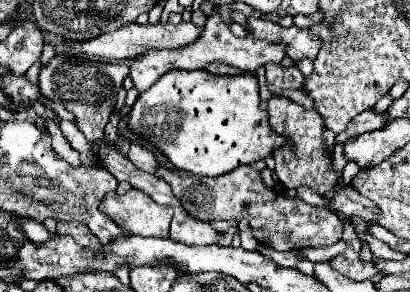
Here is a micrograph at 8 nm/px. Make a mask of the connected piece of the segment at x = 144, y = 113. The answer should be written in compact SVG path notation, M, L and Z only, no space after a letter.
M172 70L138 96L130 112L130 130L160 148L174 168L196 176L222 176L238 166L264 160L272 156L274 148L290 144L286 136L280 136L270 128L268 112L260 108L258 78L250 72L238 76L216 76L206 70Z

